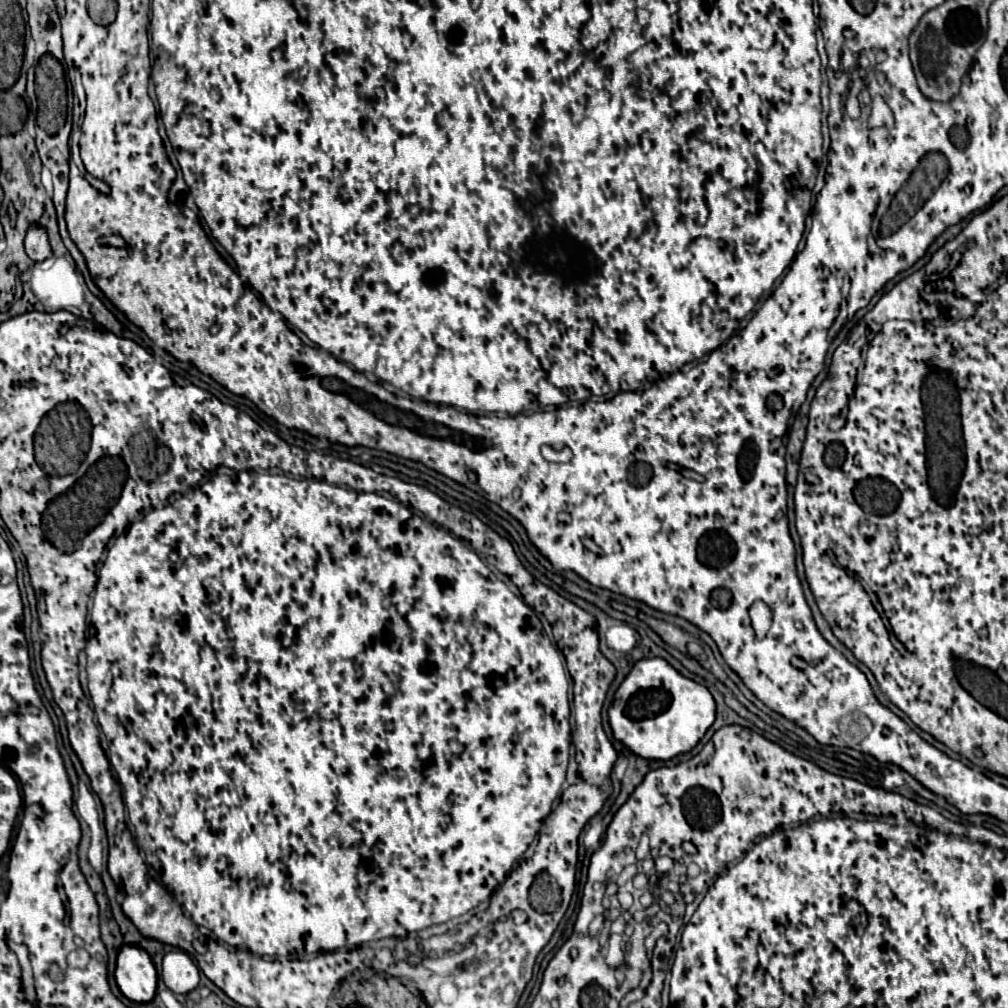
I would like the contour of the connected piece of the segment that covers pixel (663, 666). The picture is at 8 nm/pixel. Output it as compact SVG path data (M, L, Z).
M644 658L636 662L616 690L608 710L614 738L646 760L670 760L690 752L712 726L714 716L716 704L708 688L684 678L662 658Z

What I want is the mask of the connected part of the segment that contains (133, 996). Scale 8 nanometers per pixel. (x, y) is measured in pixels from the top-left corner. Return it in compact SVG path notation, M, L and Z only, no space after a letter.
M124 944L118 952L116 982L128 1000L150 1002L156 994L158 974L148 952L140 946Z

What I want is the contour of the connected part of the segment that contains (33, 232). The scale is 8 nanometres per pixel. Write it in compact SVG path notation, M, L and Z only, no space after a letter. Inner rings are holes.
M30 226L28 234L26 234L26 254L40 262L40 260L46 260L52 256L52 250L50 250L50 242L48 242L48 236L46 236L46 230L44 228L38 228L38 226Z

